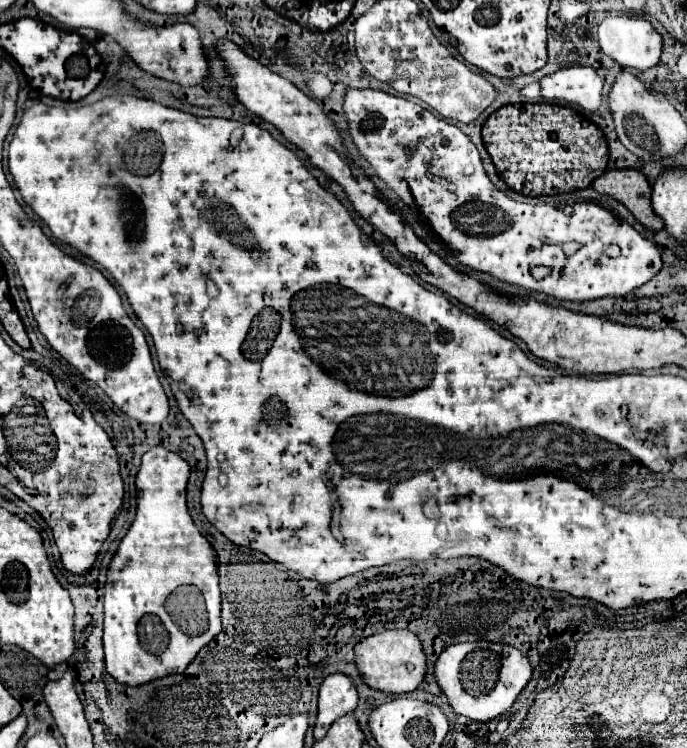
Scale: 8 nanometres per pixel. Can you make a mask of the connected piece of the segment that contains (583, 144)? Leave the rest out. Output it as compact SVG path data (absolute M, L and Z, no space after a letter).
M516 103L516 105L500 107L486 119L482 127L482 139L486 143L486 149L492 157L492 163L500 179L512 191L530 197L586 189L592 185L596 177L600 177L606 171L606 163L608 163L608 145L604 133L594 123L590 123L584 115L548 103Z

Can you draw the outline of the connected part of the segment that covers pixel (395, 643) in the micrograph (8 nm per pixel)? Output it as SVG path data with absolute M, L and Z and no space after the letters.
M394 629L382 631L372 637L364 637L354 647L356 651L356 665L362 673L362 679L372 689L384 693L410 693L420 687L426 677L426 653L422 649L420 639L408 629Z

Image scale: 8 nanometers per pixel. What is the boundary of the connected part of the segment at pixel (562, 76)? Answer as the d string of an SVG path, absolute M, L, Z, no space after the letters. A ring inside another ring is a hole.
M566 67L540 81L546 101L566 101L596 113L602 103L602 79L590 67Z

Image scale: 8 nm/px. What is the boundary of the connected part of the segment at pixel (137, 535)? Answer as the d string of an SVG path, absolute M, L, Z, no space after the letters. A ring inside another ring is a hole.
M152 447L144 453L136 475L138 507L134 523L116 549L104 585L104 661L106 671L124 685L142 685L152 679L182 673L196 653L210 643L222 629L220 623L220 589L216 551L206 537L200 535L186 507L186 483L190 477L188 463L174 451ZM178 585L198 585L208 607L208 629L198 635L186 635L176 629L176 623L162 611L164 599ZM144 613L160 615L170 633L168 649L160 655L150 655L138 643L138 621Z

